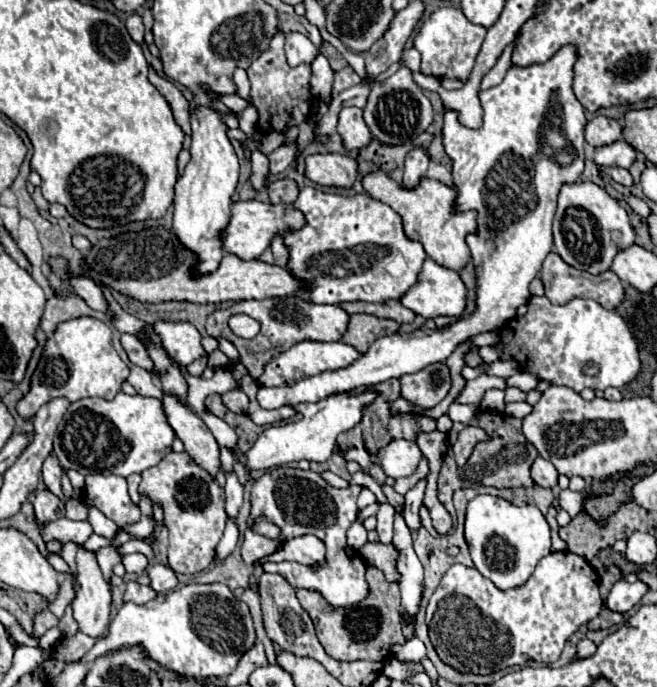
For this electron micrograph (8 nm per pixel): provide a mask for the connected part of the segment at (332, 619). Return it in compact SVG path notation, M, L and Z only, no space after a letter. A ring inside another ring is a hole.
M368 566L366 578L370 586L368 598L352 608L334 608L330 606L320 592L314 590L298 590L296 596L302 608L310 614L320 644L324 650L336 660L368 660L368 662L382 662L390 656L390 646L404 644L406 638L400 626L400 592L396 582L388 582L384 572Z

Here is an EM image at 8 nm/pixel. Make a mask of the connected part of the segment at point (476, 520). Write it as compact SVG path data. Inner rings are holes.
M490 494L476 496L468 504L466 542L476 570L500 590L522 586L540 562L540 556L551 552L550 526L536 506L514 506Z

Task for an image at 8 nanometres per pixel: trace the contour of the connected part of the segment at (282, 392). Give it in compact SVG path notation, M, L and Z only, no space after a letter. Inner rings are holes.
M564 46L556 52L548 62L518 68L512 66L502 80L502 84L482 90L480 102L484 108L484 126L480 130L470 130L458 122L458 112L444 114L444 148L446 154L452 158L452 176L454 188L458 190L456 210L478 210L478 232L466 238L472 250L472 262L476 266L478 276L478 310L470 318L460 318L458 322L440 328L440 330L414 330L410 334L392 334L378 338L360 360L352 366L324 372L312 378L298 380L294 386L280 386L280 388L266 388L260 386L256 400L262 408L280 408L280 406L296 406L302 402L318 402L320 398L328 398L328 394L348 392L356 386L370 386L380 384L390 378L400 378L410 372L418 372L432 362L444 362L454 348L470 336L480 332L504 328L508 320L516 316L516 308L530 300L528 286L536 278L542 268L544 258L552 250L552 218L556 212L556 198L564 184L572 184L580 180L584 170L584 126L586 116L582 104L576 100L572 92L572 66L576 62L574 46Z

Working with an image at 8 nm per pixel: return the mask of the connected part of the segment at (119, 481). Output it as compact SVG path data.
M86 476L86 496L92 506L96 506L104 516L116 522L120 528L140 520L140 508L130 500L128 486L122 476Z

